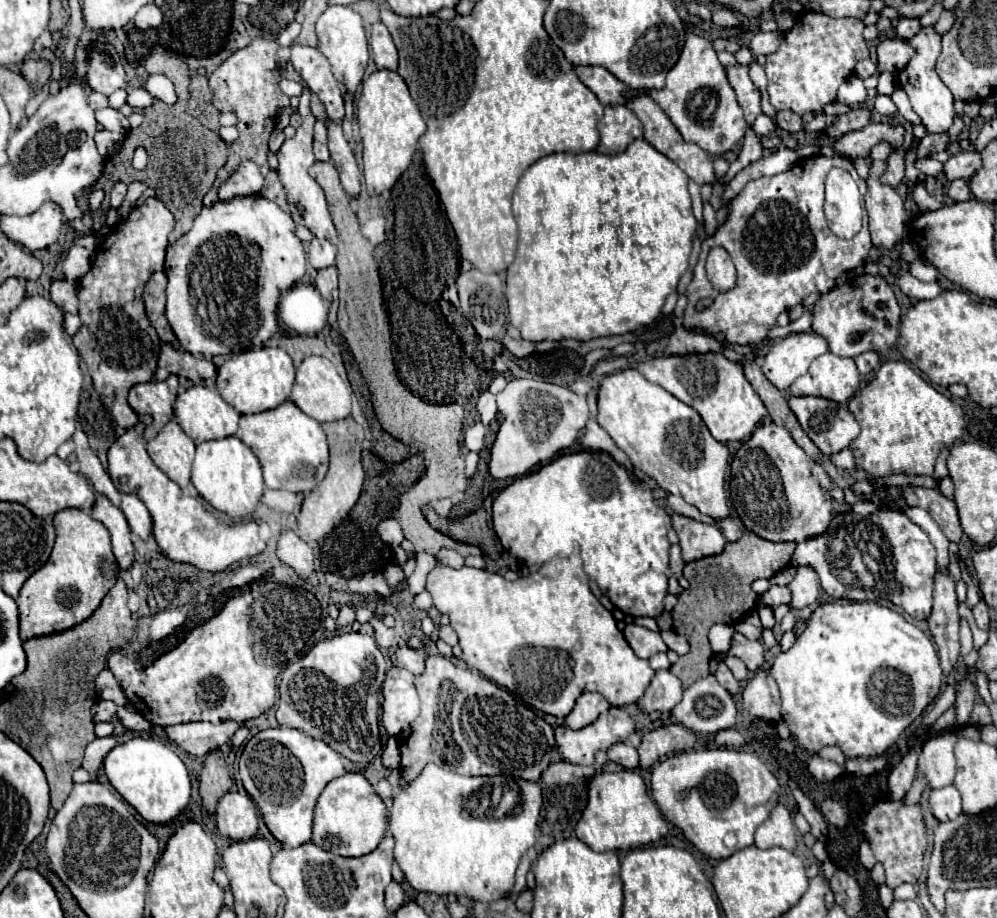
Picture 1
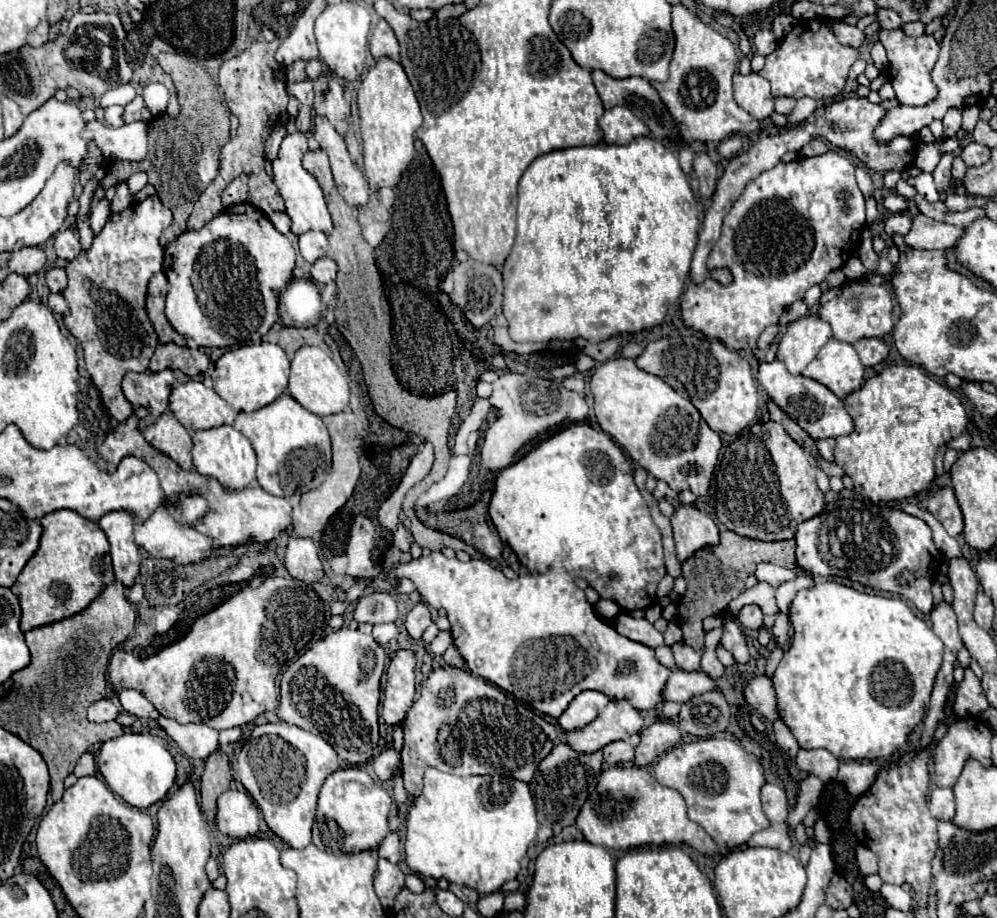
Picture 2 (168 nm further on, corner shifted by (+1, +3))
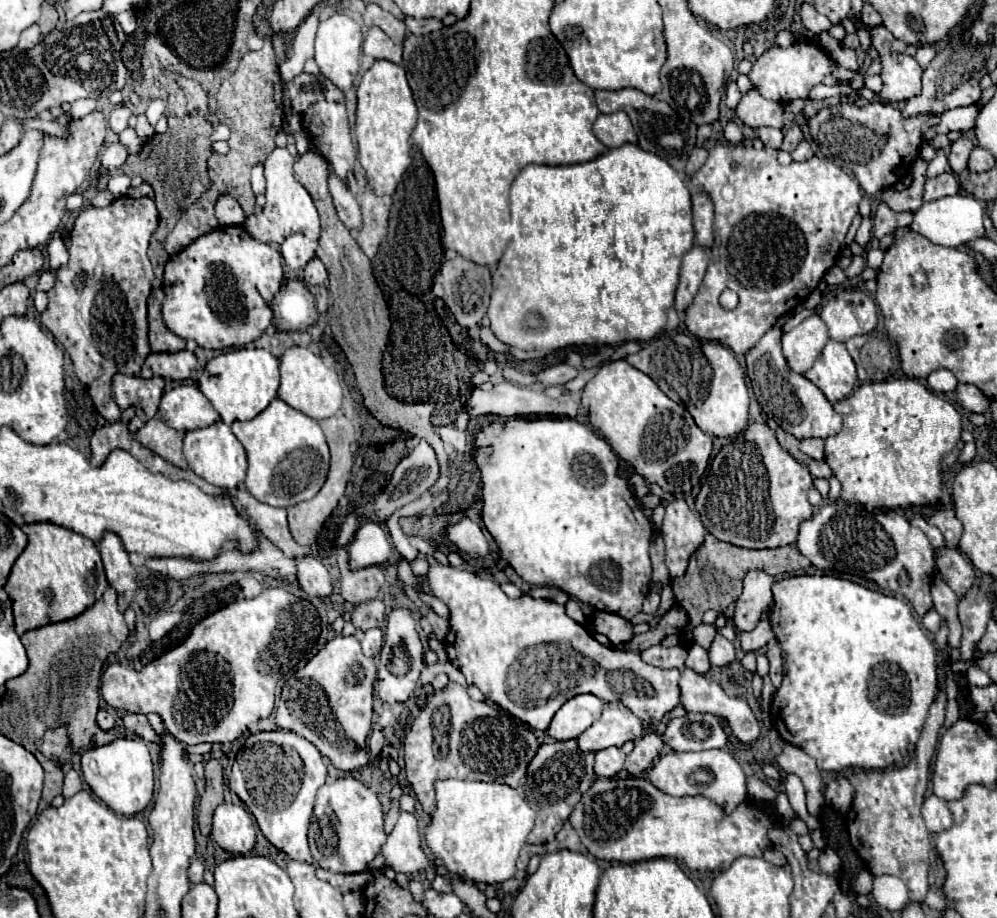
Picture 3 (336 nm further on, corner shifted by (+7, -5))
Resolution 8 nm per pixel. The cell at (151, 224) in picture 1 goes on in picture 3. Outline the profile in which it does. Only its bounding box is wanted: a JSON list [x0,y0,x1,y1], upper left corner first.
[41,196,159,422]

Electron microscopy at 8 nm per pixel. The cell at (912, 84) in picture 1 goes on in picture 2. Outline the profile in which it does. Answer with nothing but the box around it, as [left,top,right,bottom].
[879,30,941,106]

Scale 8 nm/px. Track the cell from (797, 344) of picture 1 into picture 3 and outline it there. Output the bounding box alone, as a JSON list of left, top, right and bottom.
[783,314,827,374]

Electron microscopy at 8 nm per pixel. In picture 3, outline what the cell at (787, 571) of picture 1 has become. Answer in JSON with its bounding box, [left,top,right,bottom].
[733,572,775,630]

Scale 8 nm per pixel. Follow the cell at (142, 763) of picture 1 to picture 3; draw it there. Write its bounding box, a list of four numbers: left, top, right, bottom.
[81,738,153,816]

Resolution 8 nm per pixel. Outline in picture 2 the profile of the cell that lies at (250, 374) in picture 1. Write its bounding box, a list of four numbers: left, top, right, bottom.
[211,342,289,412]

